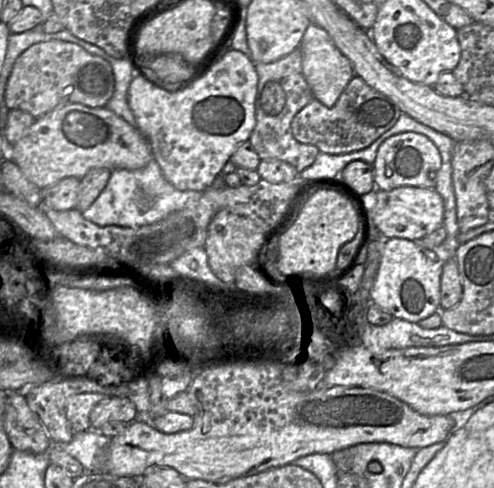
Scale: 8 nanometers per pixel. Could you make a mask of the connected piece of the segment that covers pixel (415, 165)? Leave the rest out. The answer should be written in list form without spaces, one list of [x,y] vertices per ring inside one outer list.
[[[402,132],[386,139],[379,146],[373,162],[374,182],[385,191],[401,186],[434,188],[435,173],[440,167],[439,150],[428,137],[415,132]]]

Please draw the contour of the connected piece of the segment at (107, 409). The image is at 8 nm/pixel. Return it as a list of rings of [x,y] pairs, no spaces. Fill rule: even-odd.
[[[106,397],[94,406],[89,415],[90,428],[94,430],[99,430],[109,421],[119,421],[127,425],[137,418],[135,405],[123,397]]]

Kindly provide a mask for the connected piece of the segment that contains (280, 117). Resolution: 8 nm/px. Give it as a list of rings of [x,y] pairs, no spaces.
[[[299,48],[287,56],[271,63],[255,63],[258,86],[255,101],[256,125],[249,142],[261,160],[277,159],[294,166],[300,173],[311,166],[319,149],[298,142],[292,134],[294,116],[314,99],[313,93],[302,72],[302,53]]]

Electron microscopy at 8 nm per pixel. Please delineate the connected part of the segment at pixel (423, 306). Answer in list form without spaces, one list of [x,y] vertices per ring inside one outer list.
[[[396,237],[384,240],[379,268],[370,290],[371,302],[390,313],[394,318],[412,323],[418,323],[431,316],[440,309],[440,279],[443,265],[450,258],[456,258],[456,250],[460,244],[456,239],[446,237],[440,245],[427,249],[414,240]]]

